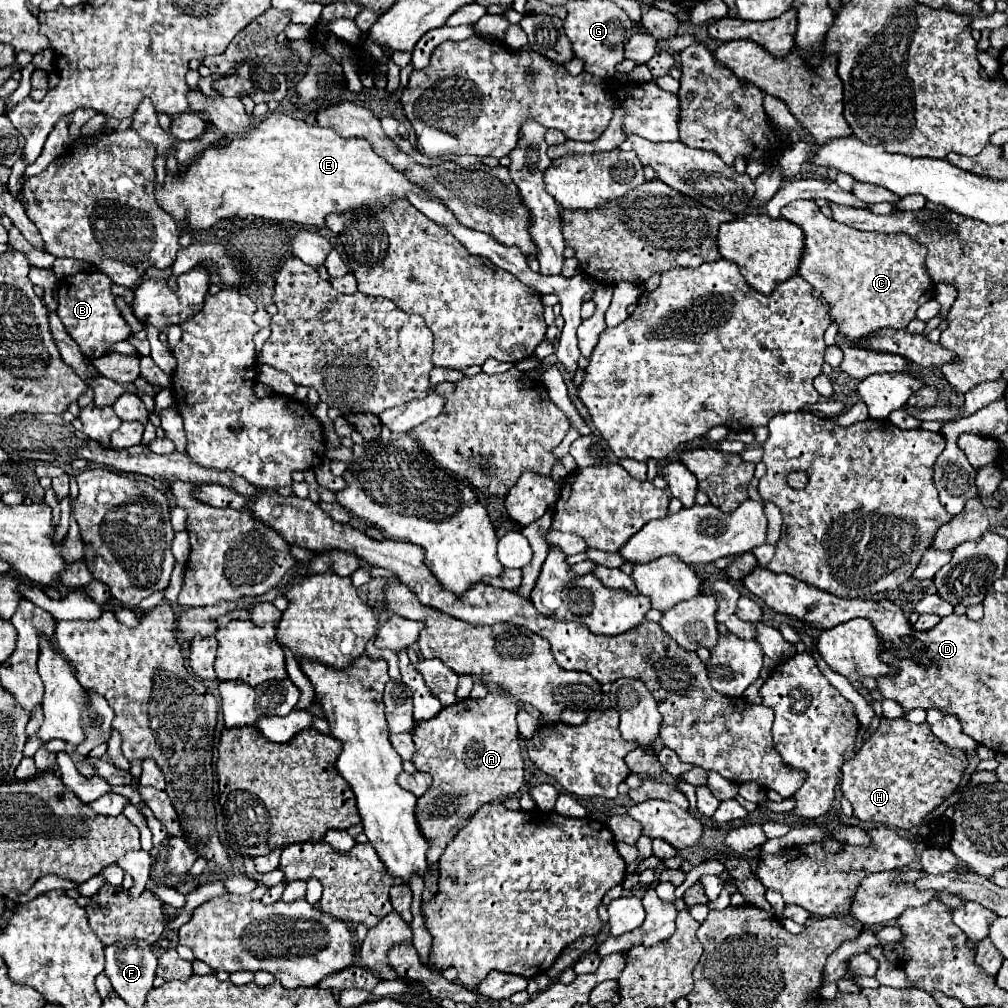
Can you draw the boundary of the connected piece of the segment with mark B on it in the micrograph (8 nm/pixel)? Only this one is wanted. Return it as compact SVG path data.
M81 271L59 281L59 319L63 321L67 333L75 339L83 355L89 359L103 357L105 351L119 341L125 341L131 335L129 323L123 319L115 297L111 293L111 279L101 271Z

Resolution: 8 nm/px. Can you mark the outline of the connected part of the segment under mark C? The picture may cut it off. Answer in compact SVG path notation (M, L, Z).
M791 201L787 207L781 209L781 217L799 225L805 235L805 247L803 257L799 261L799 275L813 287L813 293L819 301L825 301L829 305L831 323L839 327L839 335L859 343L867 335L883 329L905 329L909 321L915 319L917 309L931 301L935 297L935 285L925 269L927 249L921 247L921 243L915 243L911 237L903 233L885 235L885 233L863 233L857 229L851 229L843 223L837 223L835 219L825 217L815 201Z

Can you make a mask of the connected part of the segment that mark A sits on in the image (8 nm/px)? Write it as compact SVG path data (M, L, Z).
M493 691L493 693L487 693L485 699L457 701L455 705L441 709L441 713L435 715L433 719L415 723L415 727L411 729L411 735L415 741L415 755L411 761L417 767L417 771L427 771L433 777L433 783L427 789L427 793L417 799L417 809L415 809L419 829L423 831L423 835L427 835L431 843L431 849L427 851L427 863L435 865L439 861L447 843L457 835L461 827L467 825L471 815L475 815L475 811L481 805L495 799L503 801L521 789L523 757L519 747L519 731L515 723L517 711L519 711L519 705L509 695Z

